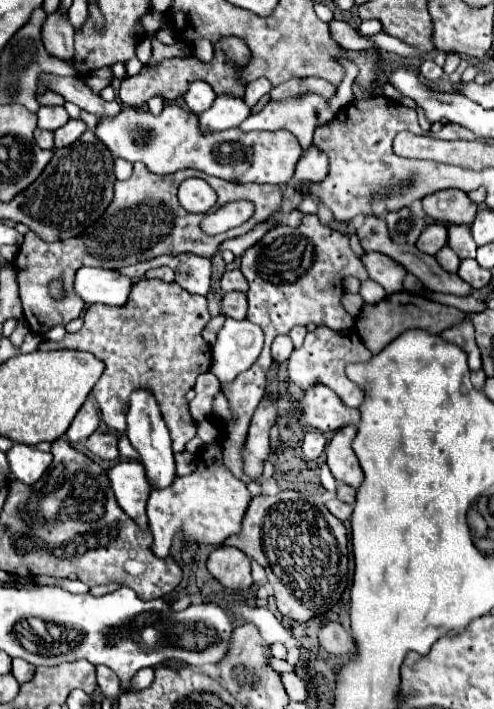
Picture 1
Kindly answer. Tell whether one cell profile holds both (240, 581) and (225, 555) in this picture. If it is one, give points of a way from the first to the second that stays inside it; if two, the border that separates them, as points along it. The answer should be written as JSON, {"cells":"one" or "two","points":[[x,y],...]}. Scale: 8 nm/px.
{"cells":"one","points":[[232,568]]}

